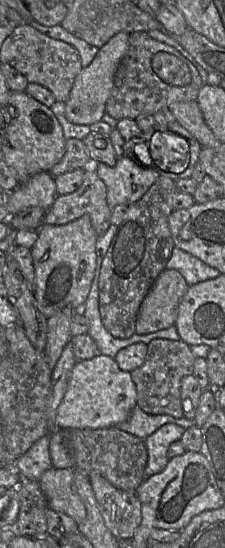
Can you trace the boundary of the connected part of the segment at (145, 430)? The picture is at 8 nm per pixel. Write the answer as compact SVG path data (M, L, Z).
M135 407L130 417L126 421L116 425L115 428L145 439L167 423L177 424L184 429L196 425L193 418L188 419L185 416L182 418L174 418L170 415L150 415L139 407Z

